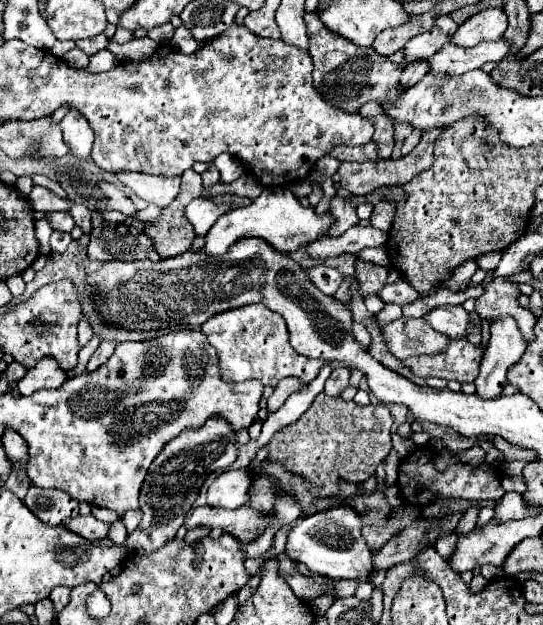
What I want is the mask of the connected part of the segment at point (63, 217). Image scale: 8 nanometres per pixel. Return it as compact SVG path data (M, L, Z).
M59 211L59 213L51 213L51 219L49 219L51 227L53 229L59 229L59 231L65 231L65 233L71 233L73 227L75 227L75 221L73 217L69 215L69 211Z

